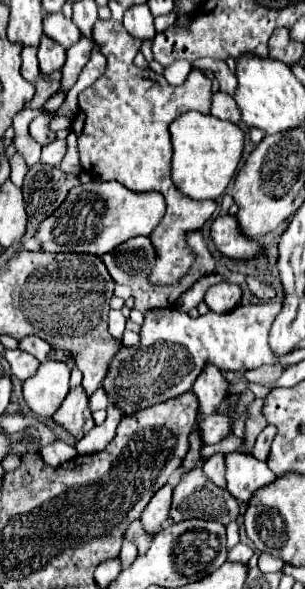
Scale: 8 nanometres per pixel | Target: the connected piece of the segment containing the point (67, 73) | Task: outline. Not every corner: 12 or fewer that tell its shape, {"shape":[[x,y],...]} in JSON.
{"shape":[[82,35],[68,49],[62,67],[62,89],[76,83],[90,59],[92,39]]}

